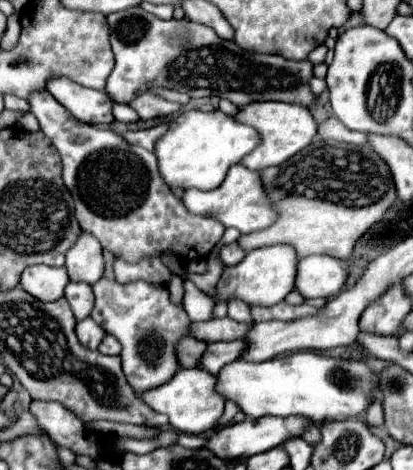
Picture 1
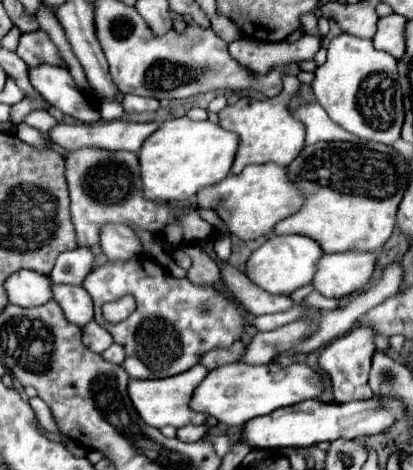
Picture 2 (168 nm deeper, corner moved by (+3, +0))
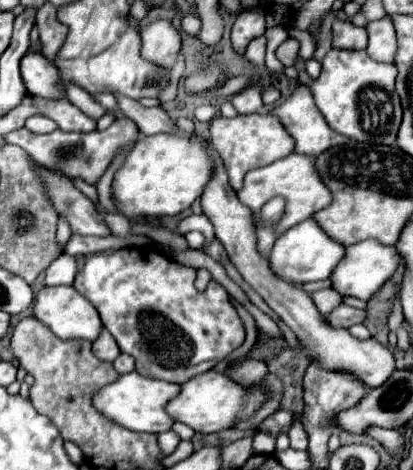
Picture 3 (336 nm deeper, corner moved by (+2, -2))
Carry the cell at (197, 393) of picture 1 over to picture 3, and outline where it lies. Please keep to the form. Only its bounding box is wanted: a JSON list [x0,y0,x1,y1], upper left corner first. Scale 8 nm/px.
[91,372,179,434]

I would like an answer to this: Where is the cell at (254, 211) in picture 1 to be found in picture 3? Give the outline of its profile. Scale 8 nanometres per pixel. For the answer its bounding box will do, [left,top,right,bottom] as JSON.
[237,154,331,234]

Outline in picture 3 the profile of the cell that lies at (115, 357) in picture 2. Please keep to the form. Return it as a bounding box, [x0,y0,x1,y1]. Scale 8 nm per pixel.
[113,354,135,374]

